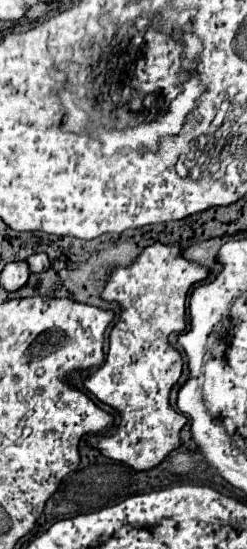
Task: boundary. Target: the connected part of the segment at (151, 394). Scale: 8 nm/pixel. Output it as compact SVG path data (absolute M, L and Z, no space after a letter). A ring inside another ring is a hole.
M156 242L146 246L126 268L116 264L100 292L102 300L116 302L122 310L110 330L108 356L96 372L84 378L84 388L102 404L112 406L120 414L120 422L116 430L88 436L86 444L136 472L156 468L182 446L180 428L186 418L170 406L170 392L182 376L182 356L170 344L170 334L180 334L186 328L186 294L208 274L206 266L182 256L180 244Z

